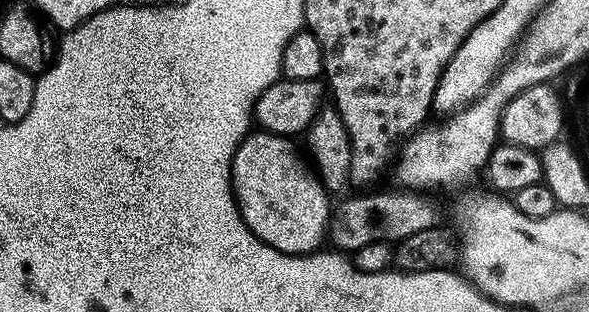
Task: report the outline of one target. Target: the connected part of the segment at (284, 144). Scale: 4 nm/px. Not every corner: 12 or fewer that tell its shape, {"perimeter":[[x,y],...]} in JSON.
{"perimeter":[[246,134],[233,193],[259,240],[316,254],[330,195],[284,134]]}

